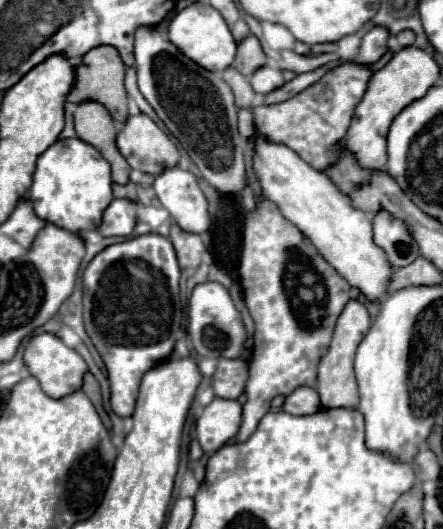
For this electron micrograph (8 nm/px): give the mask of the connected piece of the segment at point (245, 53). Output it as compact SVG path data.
M249 36L247 40L243 40L243 44L237 46L237 58L235 58L233 66L241 74L251 76L255 70L259 70L265 64L267 64L267 56L255 36Z

